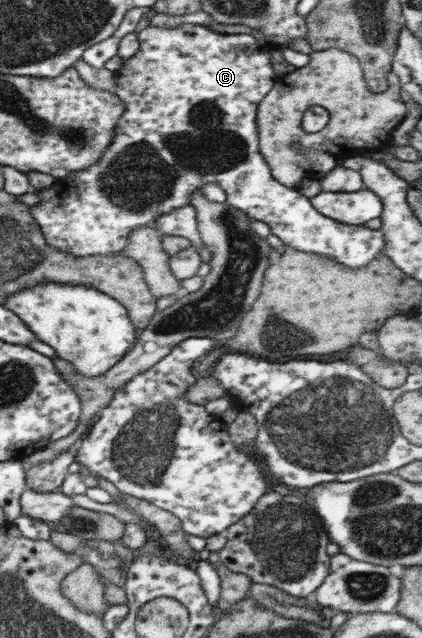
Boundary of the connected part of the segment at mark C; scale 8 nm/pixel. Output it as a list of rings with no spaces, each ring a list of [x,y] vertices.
[[[185,23],[179,27],[151,27],[148,26],[138,33],[139,49],[138,52],[129,59],[123,60],[123,65],[119,69],[117,76],[118,88],[115,91],[117,95],[127,106],[127,111],[119,119],[116,126],[116,135],[113,138],[112,145],[104,152],[103,158],[92,167],[81,172],[71,173],[65,179],[56,178],[51,187],[47,189],[33,190],[39,197],[39,202],[29,206],[35,222],[40,226],[41,232],[47,240],[49,246],[59,249],[61,252],[67,252],[79,257],[90,255],[113,256],[120,255],[123,248],[129,243],[128,236],[134,229],[143,226],[152,226],[153,222],[165,212],[183,207],[190,203],[191,194],[197,193],[197,190],[203,189],[207,183],[215,182],[225,190],[226,204],[230,209],[237,209],[249,214],[249,217],[256,221],[261,221],[270,228],[270,234],[274,234],[284,245],[291,245],[297,251],[305,253],[315,253],[327,255],[345,267],[359,269],[366,266],[371,259],[375,259],[380,252],[384,251],[385,239],[380,230],[371,230],[364,225],[345,224],[334,221],[333,219],[319,213],[310,202],[307,196],[301,194],[297,189],[291,189],[281,185],[270,173],[270,168],[265,159],[259,152],[258,126],[256,123],[256,112],[259,103],[267,96],[267,93],[274,87],[274,80],[278,76],[273,69],[269,46],[255,36],[249,34],[221,35],[217,31],[211,31],[205,26],[199,24]]]

